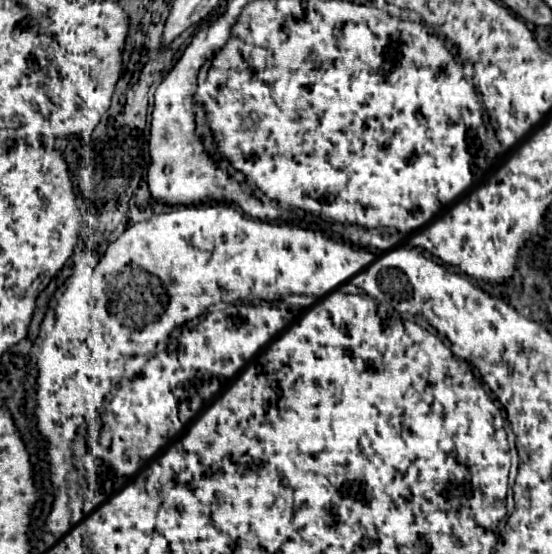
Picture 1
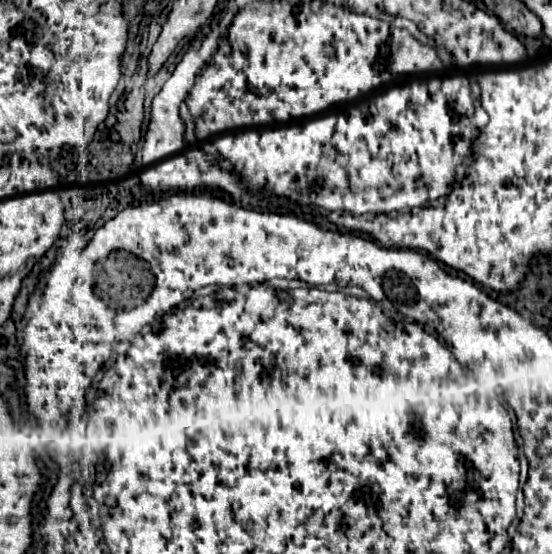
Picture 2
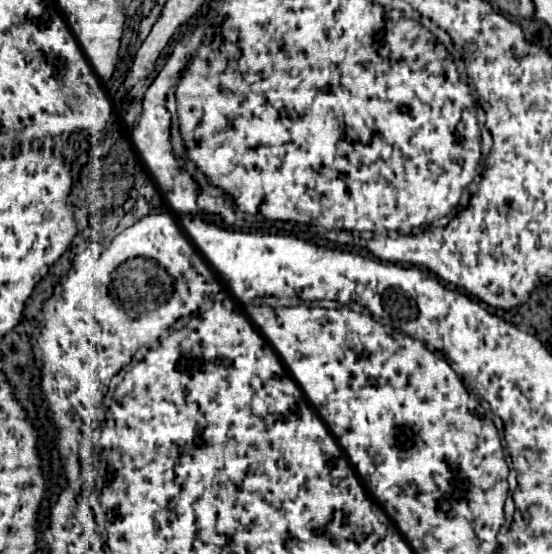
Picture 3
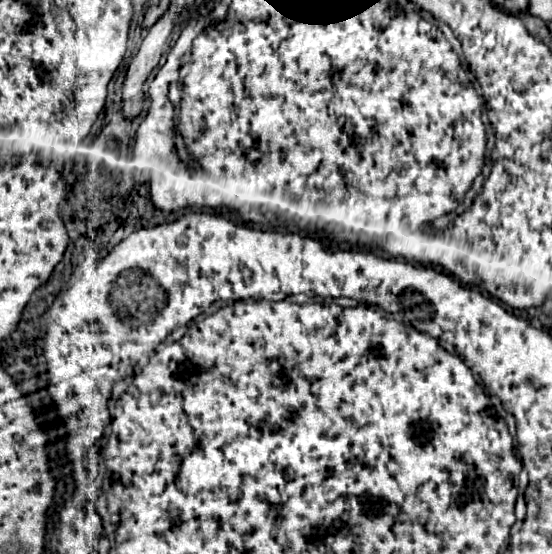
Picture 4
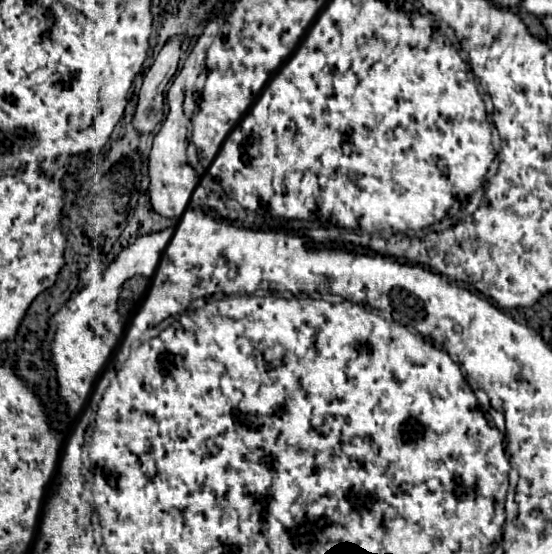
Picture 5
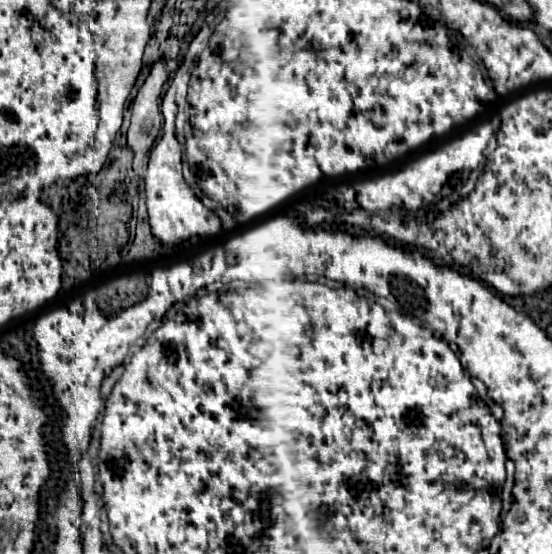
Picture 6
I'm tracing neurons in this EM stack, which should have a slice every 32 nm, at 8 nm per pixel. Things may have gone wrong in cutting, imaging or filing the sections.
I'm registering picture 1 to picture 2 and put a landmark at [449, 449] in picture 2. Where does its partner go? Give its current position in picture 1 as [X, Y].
[438, 445]

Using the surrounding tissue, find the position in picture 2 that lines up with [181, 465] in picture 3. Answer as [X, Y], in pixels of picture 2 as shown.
[178, 462]

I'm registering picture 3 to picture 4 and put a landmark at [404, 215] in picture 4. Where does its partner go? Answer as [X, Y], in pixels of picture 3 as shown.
[404, 220]

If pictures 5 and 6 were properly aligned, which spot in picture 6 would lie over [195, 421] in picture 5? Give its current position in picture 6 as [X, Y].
[197, 414]

